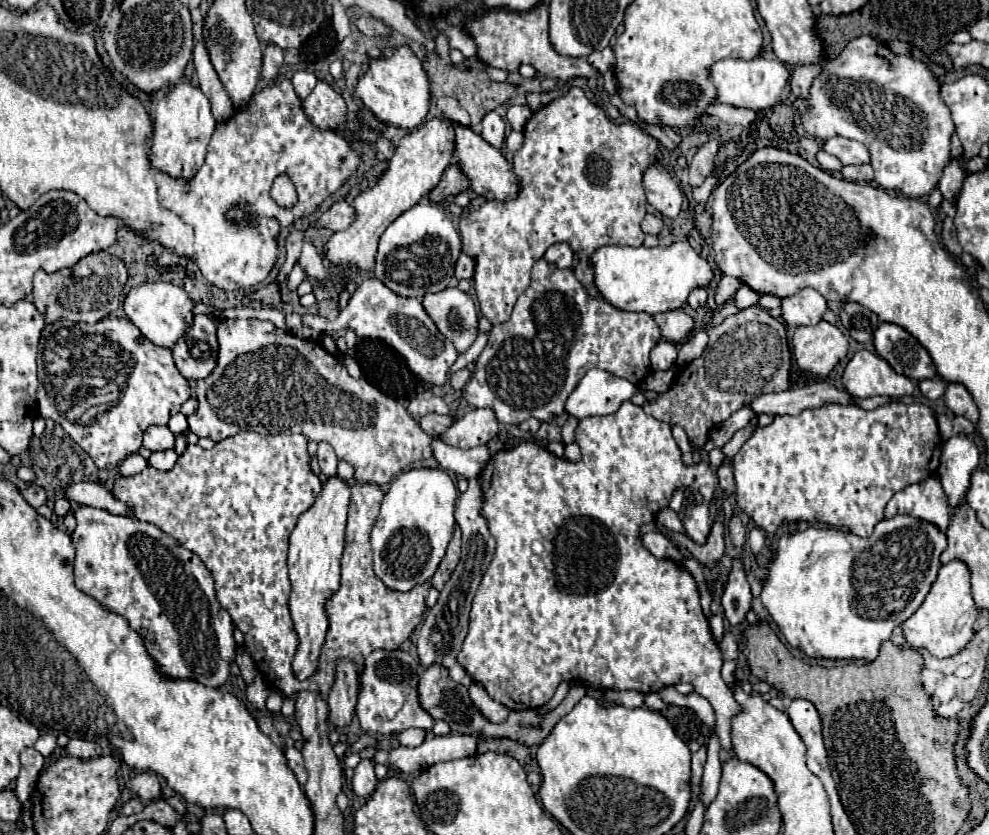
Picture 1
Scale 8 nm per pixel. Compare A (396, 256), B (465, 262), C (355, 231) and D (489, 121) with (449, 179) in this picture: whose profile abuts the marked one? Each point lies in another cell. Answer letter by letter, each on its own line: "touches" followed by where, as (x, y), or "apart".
A: touches (431, 201)
B: apart
C: touches (441, 177)
D: apart

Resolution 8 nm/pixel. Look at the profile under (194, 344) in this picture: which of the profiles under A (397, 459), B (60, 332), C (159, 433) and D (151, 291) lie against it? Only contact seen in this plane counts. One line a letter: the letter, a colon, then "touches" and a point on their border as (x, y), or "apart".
A: touches (216, 357)
B: touches (177, 368)
C: apart
D: touches (184, 333)

